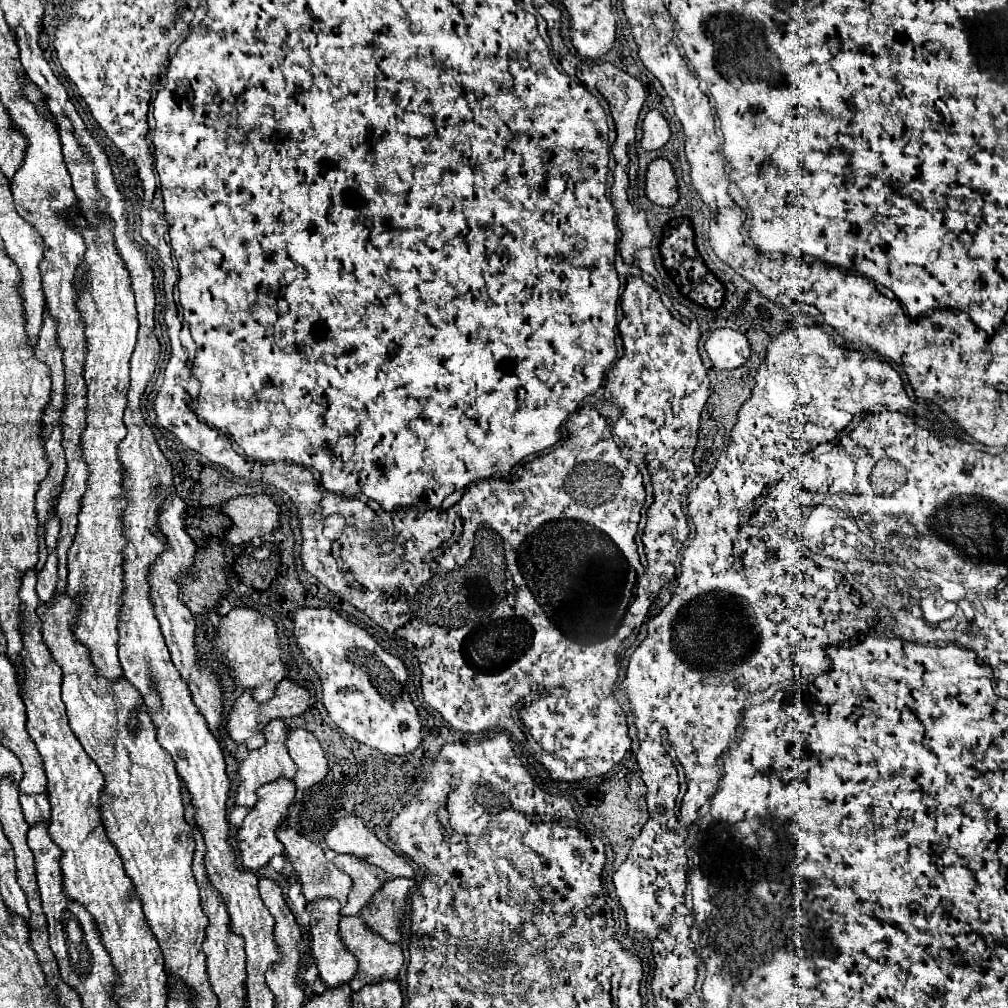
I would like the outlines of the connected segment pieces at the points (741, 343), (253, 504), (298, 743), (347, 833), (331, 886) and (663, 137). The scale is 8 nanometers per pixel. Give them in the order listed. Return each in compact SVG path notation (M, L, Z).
M730 328L714 330L712 336L706 340L704 348L714 368L720 368L720 370L734 370L742 366L750 356L748 340L740 332Z
M266 494L234 496L226 500L220 510L232 520L224 542L246 544L254 536L272 534L278 528L278 506Z
M302 728L290 730L286 746L298 768L294 776L294 786L298 788L298 792L312 788L314 784L320 784L326 778L328 762L320 742L312 732Z
M358 816L340 818L334 828L324 836L330 850L338 854L354 854L378 868L382 868L388 876L414 878L412 866L392 852L386 844L382 844L370 828Z
M280 826L276 832L278 840L284 844L284 856L290 860L294 874L298 876L300 884L302 884L302 892L306 896L306 900L318 900L318 898L336 898L342 906L346 904L346 896L352 888L352 878L348 874L344 874L342 870L338 870L330 860L326 860L322 848L318 848L316 844L312 844L310 840L302 838L294 828L290 826Z
M650 110L642 124L640 146L644 150L658 150L668 142L668 138L670 138L668 120L658 110Z

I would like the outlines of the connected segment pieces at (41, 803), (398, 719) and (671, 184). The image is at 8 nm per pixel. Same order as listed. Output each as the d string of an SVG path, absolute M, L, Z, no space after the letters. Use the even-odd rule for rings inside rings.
M33 794L33 795L20 795L20 804L22 804L22 810L24 810L24 816L26 816L26 822L30 826L38 824L40 820L42 822L50 822L51 807L47 794Z
M298 608L292 612L292 626L296 646L300 648L304 660L318 674L322 686L322 704L332 718L332 722L344 730L348 736L366 744L370 748L378 748L384 754L408 754L414 752L422 742L422 724L418 720L418 712L406 692L406 666L384 648L376 644L374 638L360 626L344 620L338 612L330 608Z
M656 158L646 170L646 198L658 206L674 206L678 200L678 184L668 160Z

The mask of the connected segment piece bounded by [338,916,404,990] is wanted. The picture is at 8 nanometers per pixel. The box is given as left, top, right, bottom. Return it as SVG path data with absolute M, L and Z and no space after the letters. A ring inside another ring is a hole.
M342 916L340 924L338 924L338 934L340 934L346 950L352 952L358 960L358 972L348 982L352 990L360 990L366 984L374 984L374 982L382 982L382 980L396 980L396 976L402 968L402 962L404 962L404 954L398 944L390 944L390 942L382 940L380 936L374 936L374 932L370 928L366 928L366 924L358 916L350 916L350 918Z

